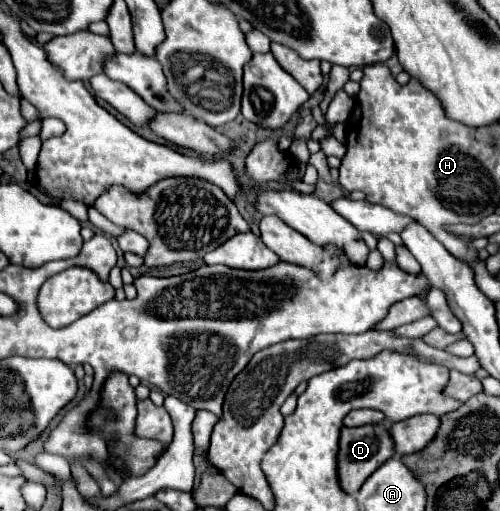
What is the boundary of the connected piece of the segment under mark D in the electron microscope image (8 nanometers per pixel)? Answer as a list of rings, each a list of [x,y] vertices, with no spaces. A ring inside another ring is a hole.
[[[370,424],[370,426],[360,426],[360,428],[342,428],[340,434],[340,450],[338,450],[338,480],[340,488],[348,494],[356,494],[364,480],[380,468],[388,458],[394,456],[392,448],[392,438],[388,434],[388,424]]]

